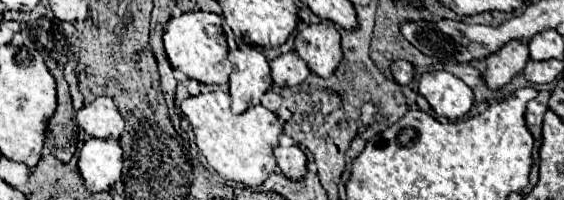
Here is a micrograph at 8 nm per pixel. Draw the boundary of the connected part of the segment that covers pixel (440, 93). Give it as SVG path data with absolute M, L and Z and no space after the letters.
M427 71L421 75L419 79L419 93L429 101L429 105L433 107L433 111L441 117L447 119L459 119L463 115L469 113L469 109L473 107L473 91L471 87L467 87L459 77L447 73L447 71Z

